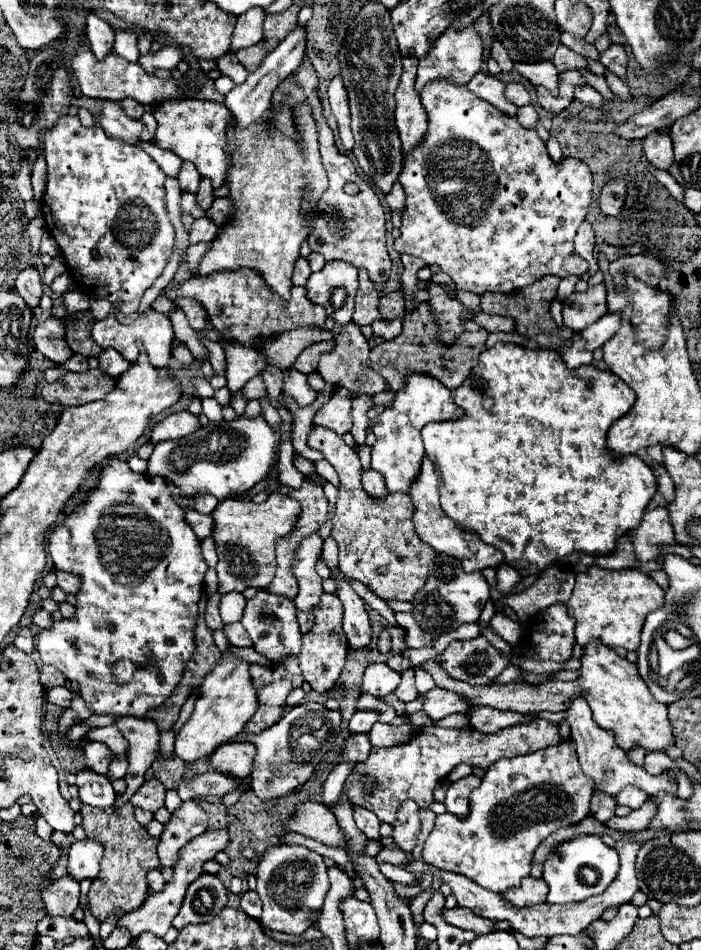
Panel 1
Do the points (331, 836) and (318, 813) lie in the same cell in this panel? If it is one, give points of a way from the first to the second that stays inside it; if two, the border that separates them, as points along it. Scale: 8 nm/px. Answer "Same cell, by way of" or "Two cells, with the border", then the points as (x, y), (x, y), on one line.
Same cell, by way of (319, 828)

